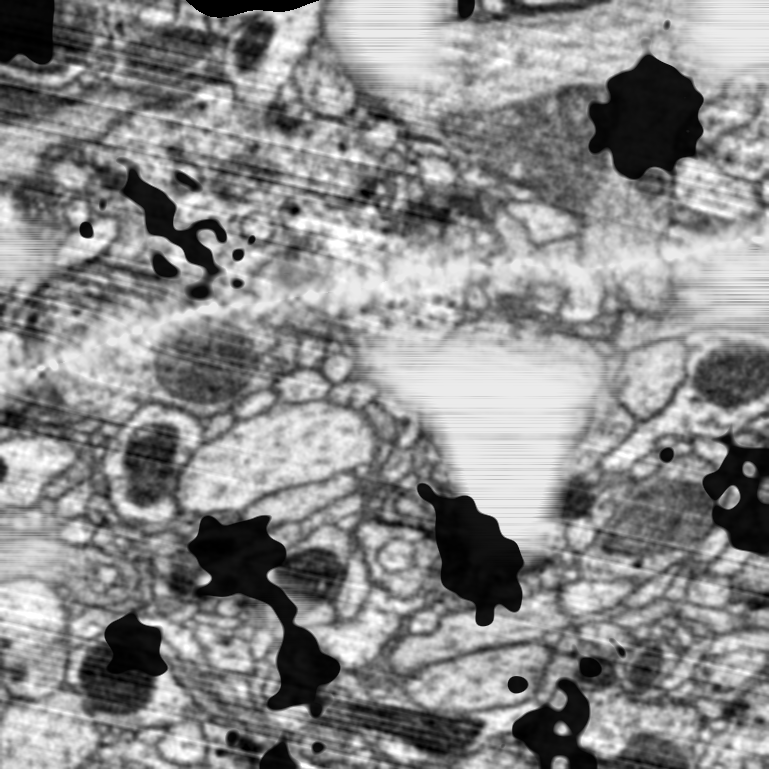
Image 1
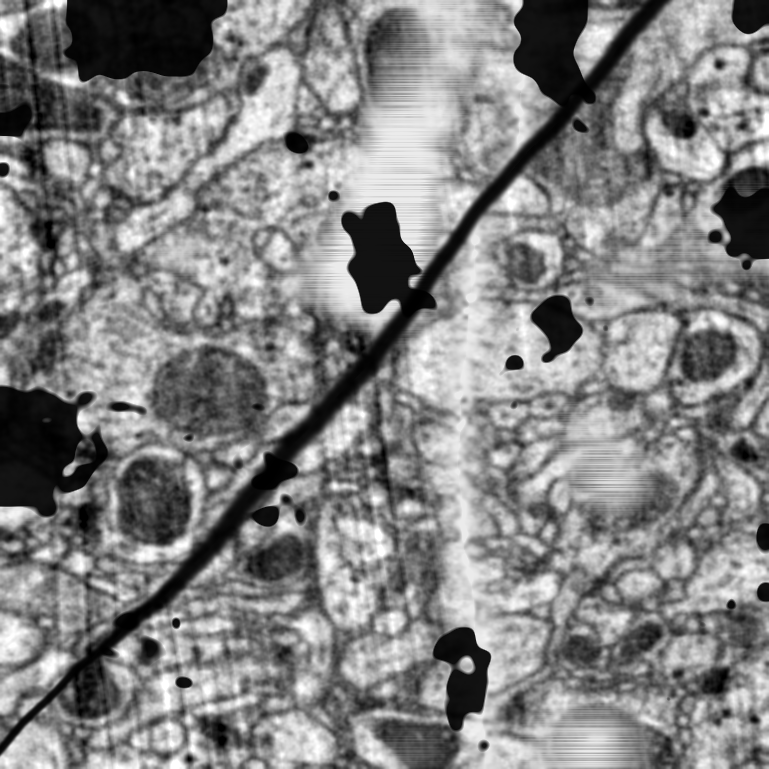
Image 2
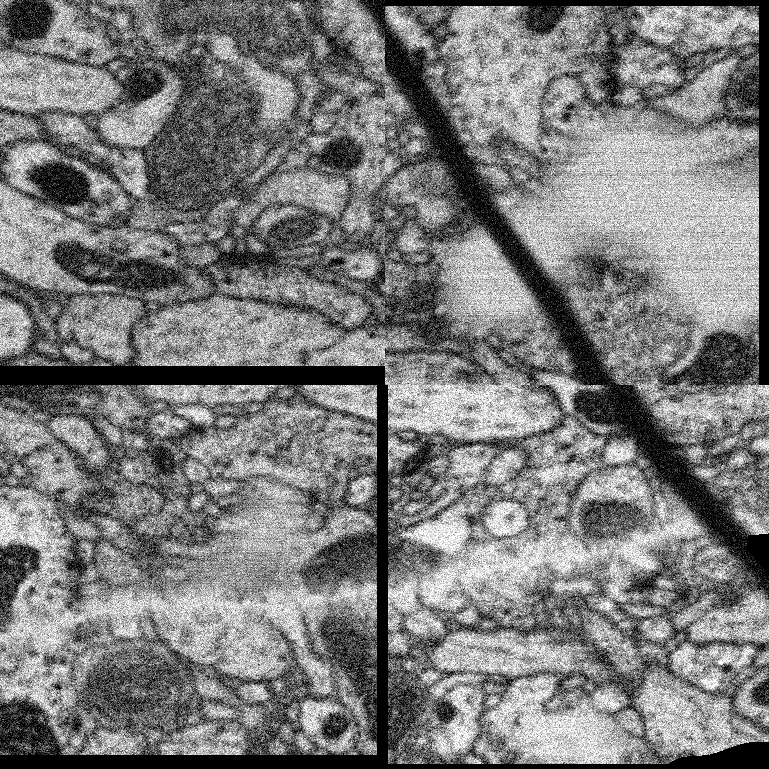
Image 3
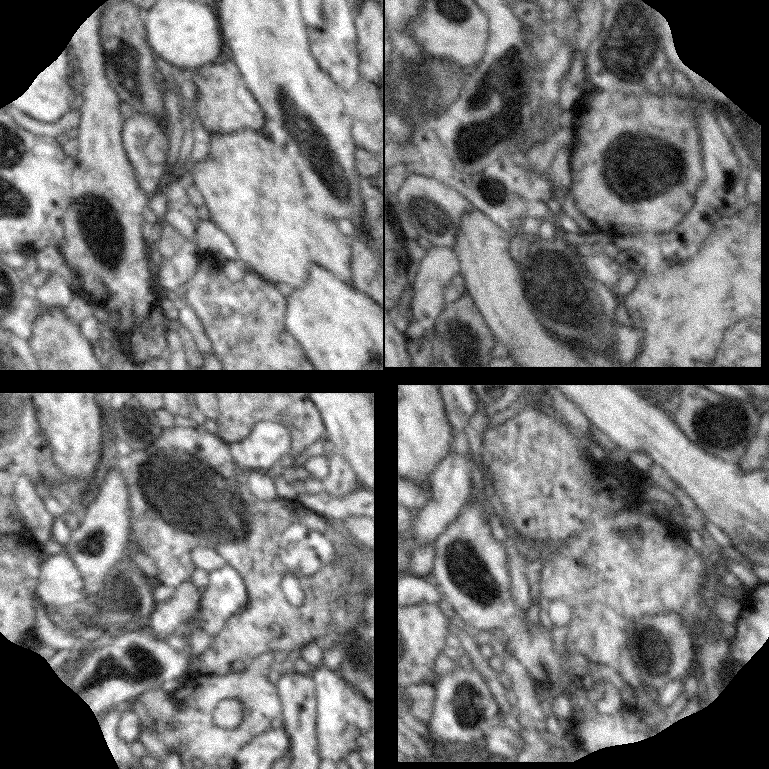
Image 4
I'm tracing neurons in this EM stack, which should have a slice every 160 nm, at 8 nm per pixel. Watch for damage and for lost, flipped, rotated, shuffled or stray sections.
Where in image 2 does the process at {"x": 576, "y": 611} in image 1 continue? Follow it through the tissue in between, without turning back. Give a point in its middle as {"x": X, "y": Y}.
{"x": 539, "y": 589}

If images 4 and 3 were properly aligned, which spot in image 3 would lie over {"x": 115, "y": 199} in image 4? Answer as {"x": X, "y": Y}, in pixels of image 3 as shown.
{"x": 95, "y": 472}

